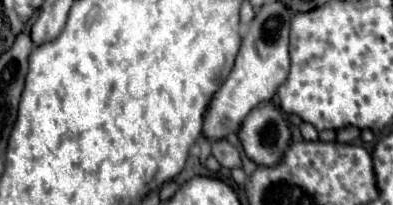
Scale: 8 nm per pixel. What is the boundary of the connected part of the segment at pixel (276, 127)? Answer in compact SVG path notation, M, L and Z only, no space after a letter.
M275 102L257 106L239 130L243 148L257 164L277 164L291 144L289 120L281 116Z

